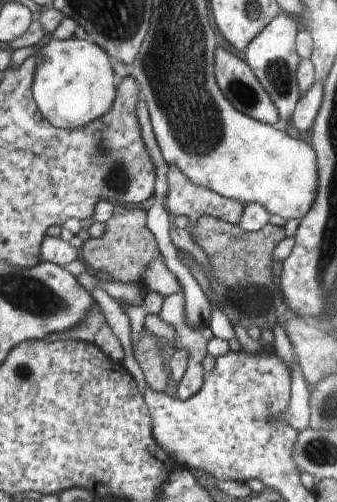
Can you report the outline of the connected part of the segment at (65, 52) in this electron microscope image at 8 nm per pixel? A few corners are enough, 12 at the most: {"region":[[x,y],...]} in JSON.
{"region":[[89,39],[35,53],[33,95],[59,129],[110,112],[118,80]]}

